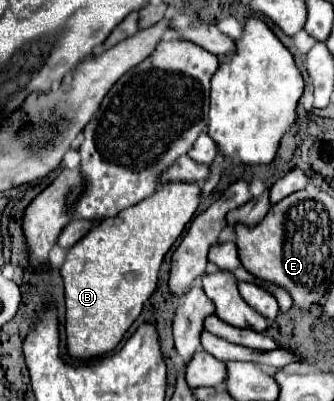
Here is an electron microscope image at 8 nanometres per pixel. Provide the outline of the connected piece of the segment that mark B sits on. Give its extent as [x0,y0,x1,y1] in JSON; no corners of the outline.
[57,182,201,358]

